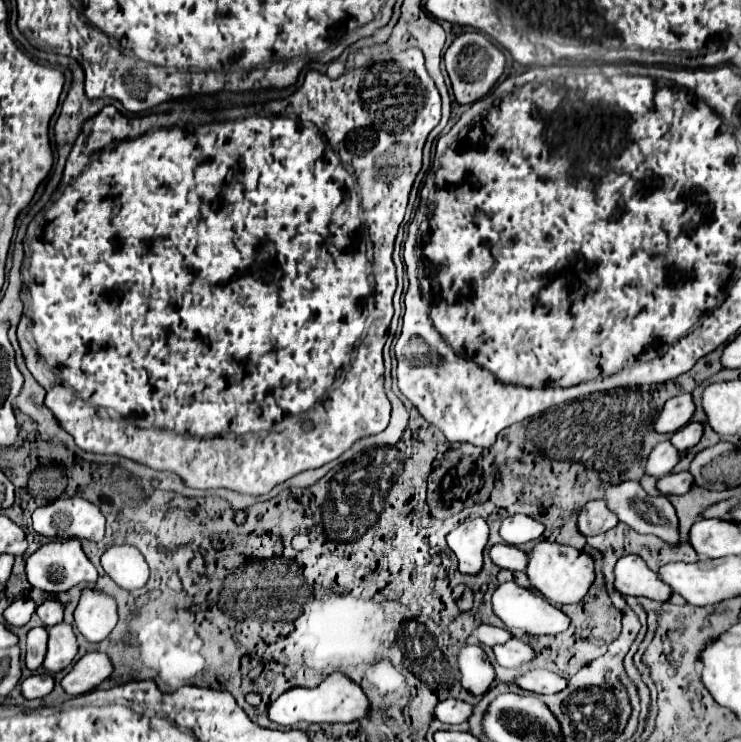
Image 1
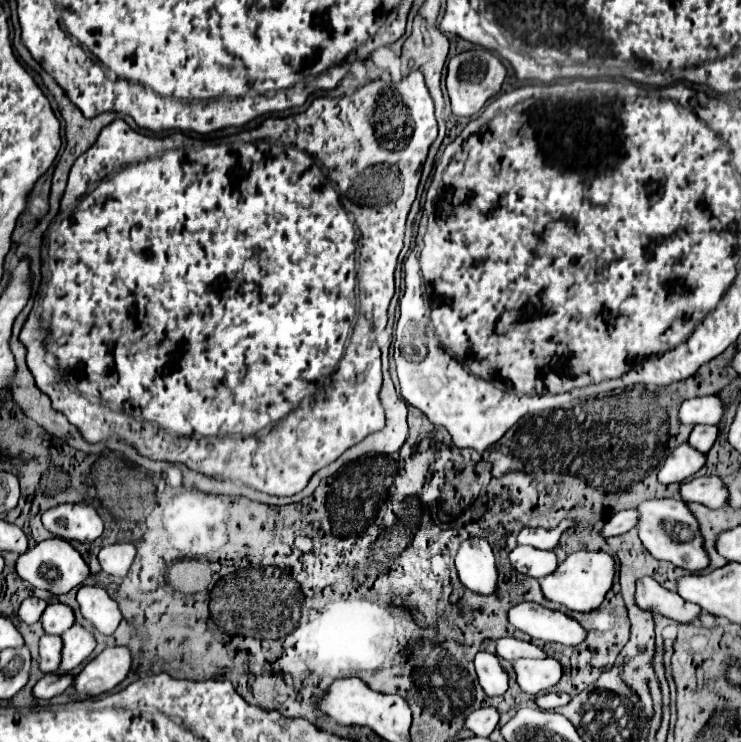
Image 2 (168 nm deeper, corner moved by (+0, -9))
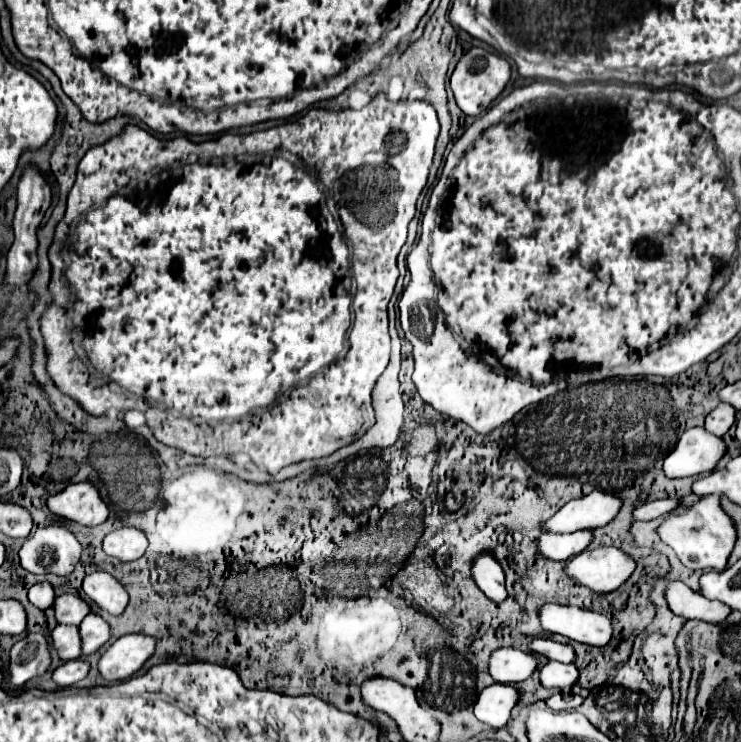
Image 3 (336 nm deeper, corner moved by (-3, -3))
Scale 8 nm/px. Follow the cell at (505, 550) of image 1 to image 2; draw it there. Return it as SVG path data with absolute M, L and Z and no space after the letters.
M516 546L510 554L510 562L520 574L532 578L548 576L552 570L558 568L558 558L552 550L544 552L532 546Z

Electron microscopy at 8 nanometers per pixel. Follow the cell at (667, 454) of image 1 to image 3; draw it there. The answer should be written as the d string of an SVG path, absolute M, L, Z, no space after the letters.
M689 428L663 462L667 478L687 478L707 474L725 454L725 442L703 428Z

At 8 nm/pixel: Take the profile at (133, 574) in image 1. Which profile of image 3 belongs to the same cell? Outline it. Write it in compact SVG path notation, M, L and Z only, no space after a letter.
M119 528L105 536L103 552L117 558L119 562L131 562L143 556L147 548L147 538L137 528Z

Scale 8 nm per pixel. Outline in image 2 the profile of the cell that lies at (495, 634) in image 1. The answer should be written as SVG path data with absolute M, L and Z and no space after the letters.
M500 638L496 640L496 654L504 660L516 660L516 658L548 658L548 654L530 642L522 642L516 638Z

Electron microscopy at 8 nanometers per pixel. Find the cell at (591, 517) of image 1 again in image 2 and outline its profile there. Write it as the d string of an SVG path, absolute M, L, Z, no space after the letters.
M622 510L622 512L614 514L614 516L606 522L602 534L604 534L606 538L618 536L618 534L626 534L628 530L632 530L632 528L636 526L636 520L638 520L636 510Z

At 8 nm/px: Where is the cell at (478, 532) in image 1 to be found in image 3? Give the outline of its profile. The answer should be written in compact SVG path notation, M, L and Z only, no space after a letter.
M481 552L473 558L471 562L471 578L475 580L475 584L479 586L479 590L495 600L495 602L501 602L507 598L507 592L505 592L505 574L503 574L503 568L501 564L493 558L493 554L489 552Z

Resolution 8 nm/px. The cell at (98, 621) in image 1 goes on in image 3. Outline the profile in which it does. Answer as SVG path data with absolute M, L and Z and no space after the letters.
M93 572L83 580L83 592L111 616L123 614L129 596L127 590L107 572Z

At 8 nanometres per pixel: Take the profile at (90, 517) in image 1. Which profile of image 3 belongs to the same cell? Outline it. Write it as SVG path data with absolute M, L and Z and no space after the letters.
M89 482L69 484L63 492L51 496L47 506L53 514L87 528L99 526L109 516L107 504Z

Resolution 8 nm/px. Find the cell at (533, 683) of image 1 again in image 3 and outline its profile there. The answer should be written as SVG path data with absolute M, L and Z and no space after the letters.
M557 690L557 692L547 700L547 706L553 708L553 710L561 710L561 708L565 708L567 704L571 704L569 700L571 700L569 696L565 696L561 690Z

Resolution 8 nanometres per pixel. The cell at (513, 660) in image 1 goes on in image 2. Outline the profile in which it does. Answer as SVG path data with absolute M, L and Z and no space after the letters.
M520 658L514 660L514 678L518 680L520 688L528 694L540 694L562 678L562 666L554 658L544 658L544 660L530 660L530 658Z

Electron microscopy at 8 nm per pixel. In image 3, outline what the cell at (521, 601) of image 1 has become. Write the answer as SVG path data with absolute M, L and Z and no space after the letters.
M543 604L537 610L543 630L567 636L589 646L605 646L611 638L611 622L607 616L575 606Z

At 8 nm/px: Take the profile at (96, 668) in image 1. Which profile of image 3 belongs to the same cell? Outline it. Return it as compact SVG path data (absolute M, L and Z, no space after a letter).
M127 634L115 640L99 658L99 674L107 682L131 678L153 654L155 638L145 634Z

